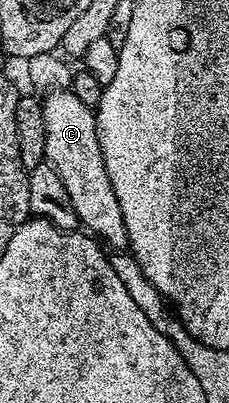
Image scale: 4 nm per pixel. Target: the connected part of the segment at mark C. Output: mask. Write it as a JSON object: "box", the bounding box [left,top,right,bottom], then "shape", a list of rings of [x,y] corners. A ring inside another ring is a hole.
{"box":[42,89,128,251],"shape":[[[71,89],[45,93],[42,101],[46,120],[44,156],[47,165],[52,166],[62,179],[70,204],[74,204],[77,223],[109,251],[123,251],[128,245],[128,233],[122,220],[122,208],[118,208],[118,196],[114,196],[114,184],[110,184],[110,175],[106,173],[106,164],[102,160],[93,107],[82,104]]]}

